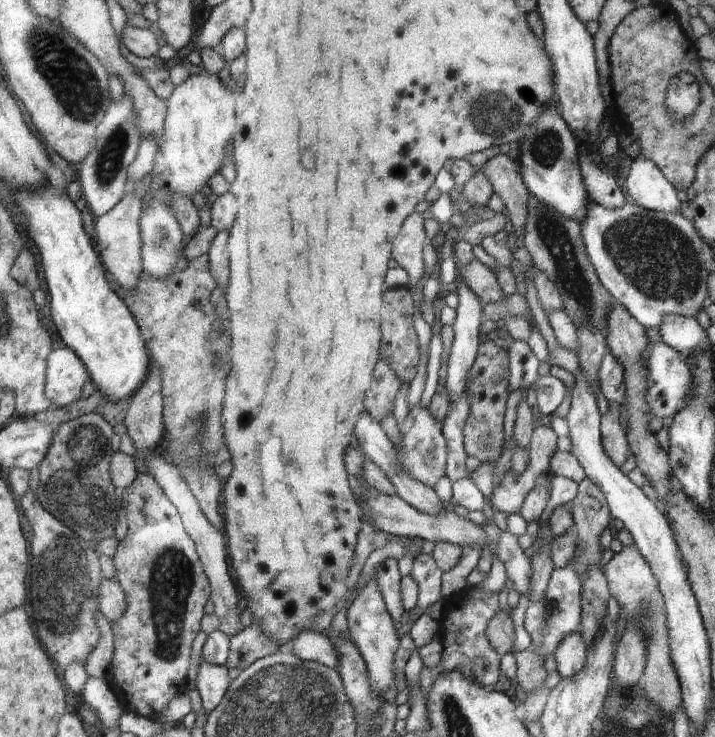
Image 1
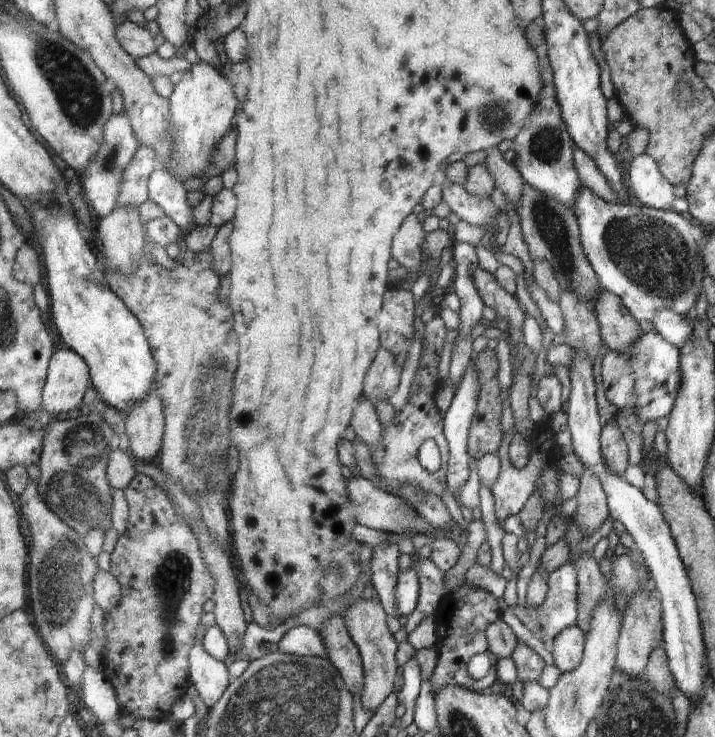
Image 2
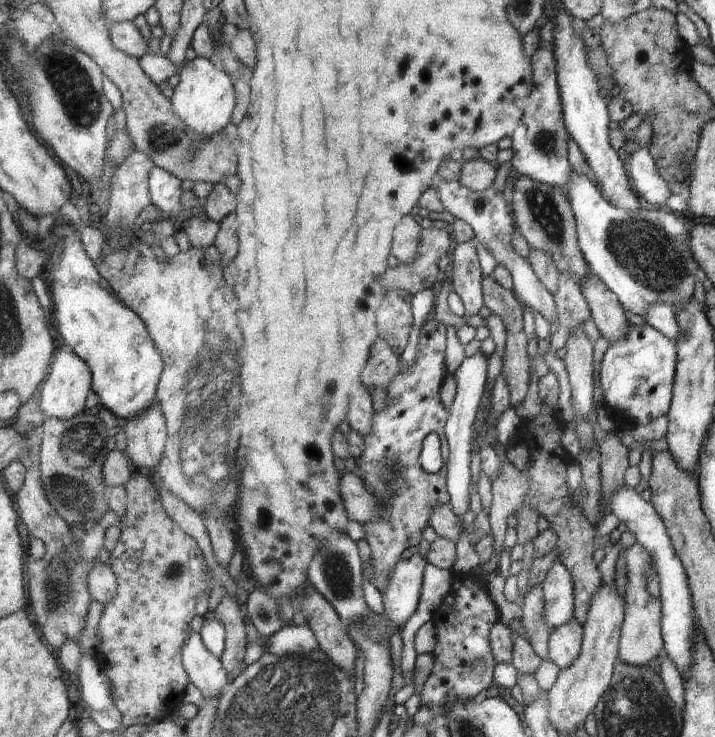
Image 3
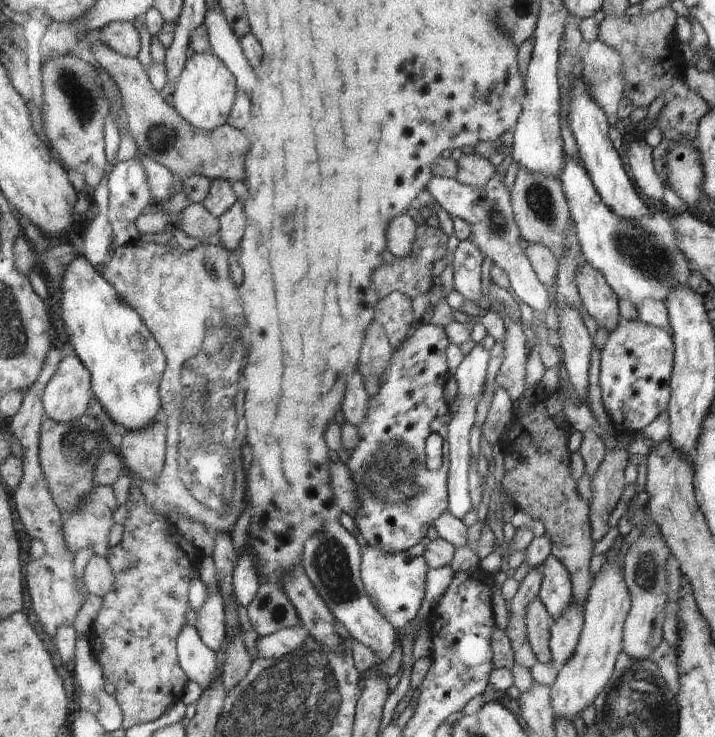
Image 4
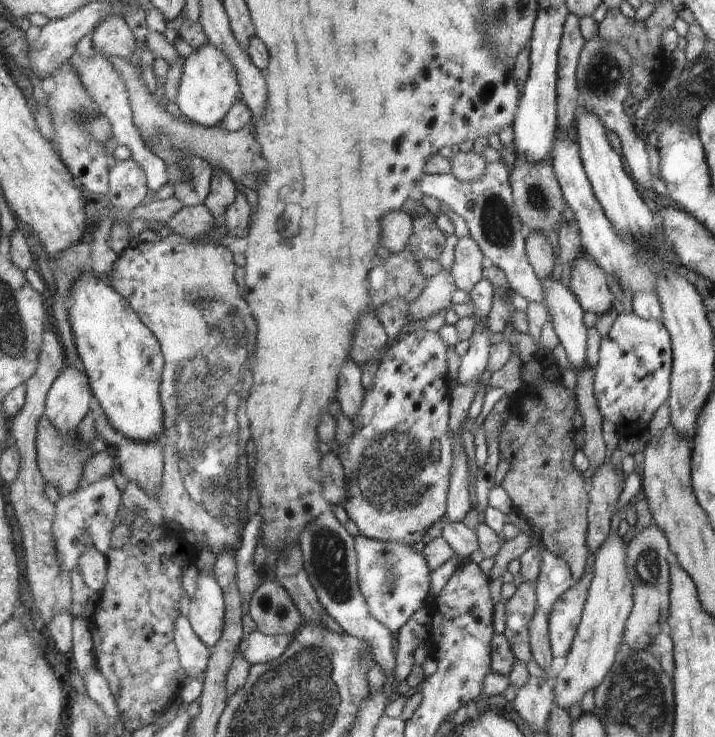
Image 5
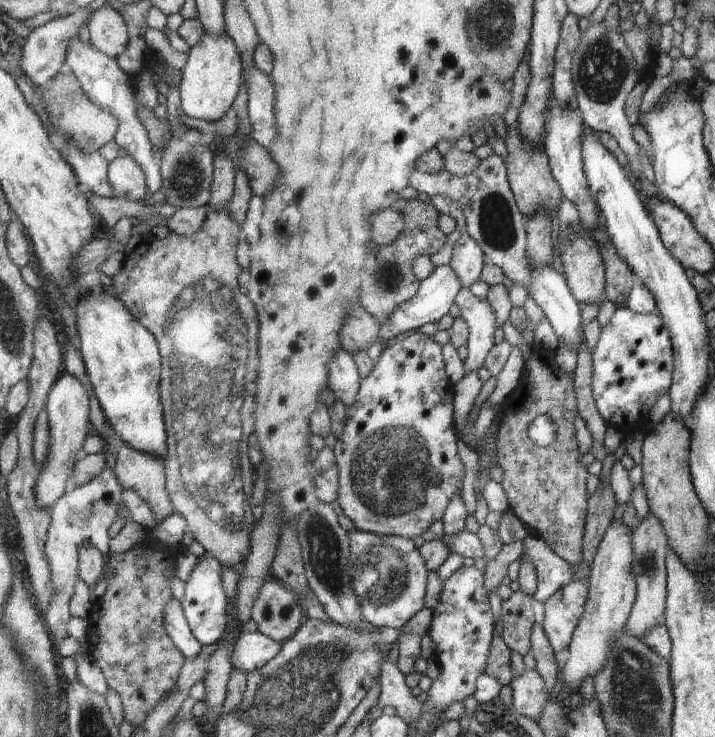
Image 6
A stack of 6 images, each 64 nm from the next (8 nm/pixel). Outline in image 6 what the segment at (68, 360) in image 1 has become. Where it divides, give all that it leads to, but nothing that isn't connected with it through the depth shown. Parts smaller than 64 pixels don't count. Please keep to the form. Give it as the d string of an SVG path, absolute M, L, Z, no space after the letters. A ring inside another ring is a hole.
M65 372L50 394L46 410L51 416L53 446L51 458L47 466L42 467L39 481L38 494L43 507L49 509L54 507L72 489L76 464L87 456L84 443L91 427L90 402L92 402L92 396L88 394L87 389L80 378Z

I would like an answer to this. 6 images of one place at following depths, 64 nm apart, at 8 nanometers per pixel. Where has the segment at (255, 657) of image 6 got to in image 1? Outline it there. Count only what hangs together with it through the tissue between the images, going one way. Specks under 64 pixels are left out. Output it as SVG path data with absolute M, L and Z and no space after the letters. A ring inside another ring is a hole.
M305 631L294 641L292 648L286 648L303 661L314 662L324 667L338 670L339 656L337 649L326 634L317 631Z

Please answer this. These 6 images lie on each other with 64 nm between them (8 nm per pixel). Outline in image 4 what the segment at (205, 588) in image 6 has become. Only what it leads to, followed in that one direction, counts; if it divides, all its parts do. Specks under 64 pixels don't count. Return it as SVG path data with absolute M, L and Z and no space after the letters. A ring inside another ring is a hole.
M208 589L208 600L204 607L196 612L195 630L199 632L208 649L218 653L227 640L226 603L221 594Z

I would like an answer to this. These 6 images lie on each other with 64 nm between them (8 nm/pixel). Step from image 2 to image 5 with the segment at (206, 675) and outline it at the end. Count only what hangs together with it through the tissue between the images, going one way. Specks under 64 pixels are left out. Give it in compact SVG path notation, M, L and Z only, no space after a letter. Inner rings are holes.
M182 615L176 620L175 646L178 648L180 667L187 672L188 679L202 681L211 658L211 650L203 644L189 620Z

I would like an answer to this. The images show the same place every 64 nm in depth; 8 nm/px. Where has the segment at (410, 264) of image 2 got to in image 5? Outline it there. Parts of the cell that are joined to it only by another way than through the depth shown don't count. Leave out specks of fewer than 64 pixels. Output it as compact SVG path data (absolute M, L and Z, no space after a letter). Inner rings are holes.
M409 210L389 213L383 218L383 246L391 254L405 250L413 230L413 218Z

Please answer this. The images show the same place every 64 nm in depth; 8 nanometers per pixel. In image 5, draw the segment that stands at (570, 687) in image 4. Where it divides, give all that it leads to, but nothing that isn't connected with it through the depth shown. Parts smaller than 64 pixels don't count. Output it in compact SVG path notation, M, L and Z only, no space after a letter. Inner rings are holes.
M618 532L610 534L597 551L594 578L588 588L587 600L572 647L566 656L566 666L552 682L553 700L556 706L569 709L582 698L600 687L608 678L617 658L620 632L626 633L627 619L634 608L634 588L627 576L627 546Z

